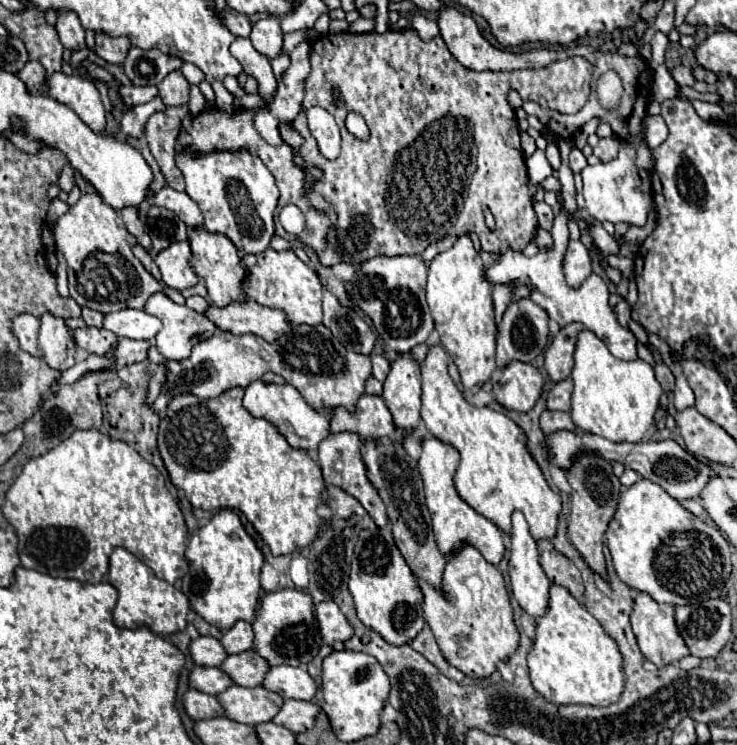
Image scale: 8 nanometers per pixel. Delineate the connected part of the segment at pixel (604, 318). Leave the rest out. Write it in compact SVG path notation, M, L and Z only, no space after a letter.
M564 209L554 219L552 237L554 237L554 245L546 251L538 251L538 255L534 255L534 257L526 257L522 253L516 253L512 249L508 249L506 255L500 255L500 259L494 267L486 269L488 279L492 283L514 281L518 287L520 285L530 285L532 287L530 299L536 305L544 307L548 317L554 319L560 327L578 321L586 329L594 331L610 347L612 355L616 355L618 359L638 359L636 337L616 321L616 315L614 315L612 307L608 305L608 287L602 281L602 277L592 273L578 289L572 289L564 283L564 273L562 273L562 267L560 267L560 259L564 257L564 247L568 245L568 215L566 215Z

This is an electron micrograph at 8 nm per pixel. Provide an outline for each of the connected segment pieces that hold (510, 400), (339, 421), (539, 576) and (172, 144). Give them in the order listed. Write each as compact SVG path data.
M510 361L500 371L492 393L496 397L496 403L500 403L502 407L526 413L536 405L542 387L544 377L534 365L522 361Z
M362 395L354 407L348 411L344 407L326 409L330 417L330 431L356 431L362 437L388 437L392 441L402 441L404 431L392 425L388 407L378 395Z
M514 511L512 513L512 531L510 531L510 583L512 583L512 591L514 591L514 597L516 601L520 603L522 609L526 609L532 617L536 615L542 615L544 613L544 607L548 607L548 587L550 587L550 581L548 577L544 575L540 563L538 563L538 547L536 547L536 541L534 537L530 535L530 527L524 519L524 515L520 511Z
M168 107L164 115L152 115L146 127L146 141L150 147L150 153L154 155L156 163L160 165L160 171L166 179L166 183L176 189L184 191L184 177L180 175L180 169L176 167L176 135L182 125L180 107Z

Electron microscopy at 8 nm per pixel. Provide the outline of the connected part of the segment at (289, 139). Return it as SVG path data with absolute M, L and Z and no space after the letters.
M290 123L280 125L280 133L282 133L282 139L284 139L288 145L292 145L294 149L298 149L300 143L304 143L304 139L302 139L300 135L296 135L296 131L292 131L292 125L290 125Z

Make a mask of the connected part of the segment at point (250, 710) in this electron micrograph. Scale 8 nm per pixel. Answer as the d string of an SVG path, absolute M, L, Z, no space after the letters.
M232 685L230 689L218 695L218 701L222 703L222 707L226 709L226 715L232 721L246 723L246 725L272 721L284 703L284 699L278 693L268 691L262 685L252 689Z

